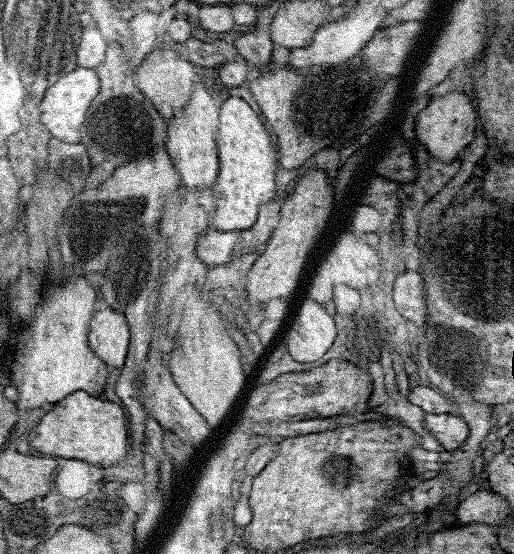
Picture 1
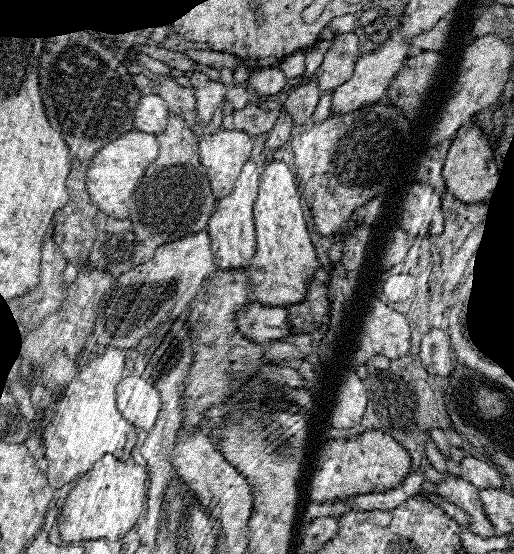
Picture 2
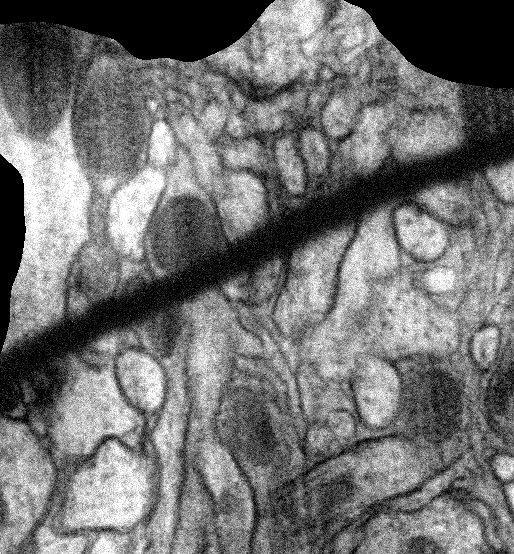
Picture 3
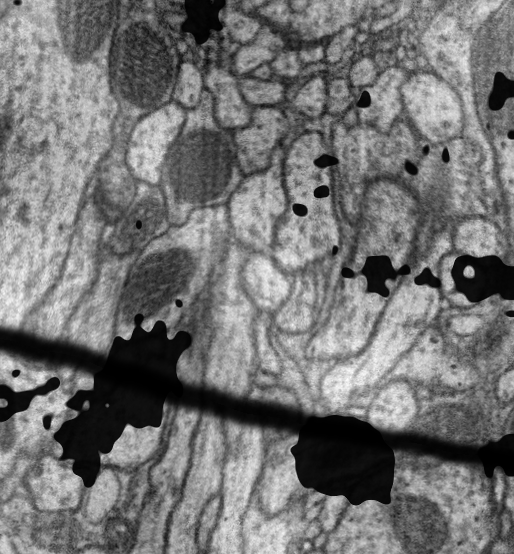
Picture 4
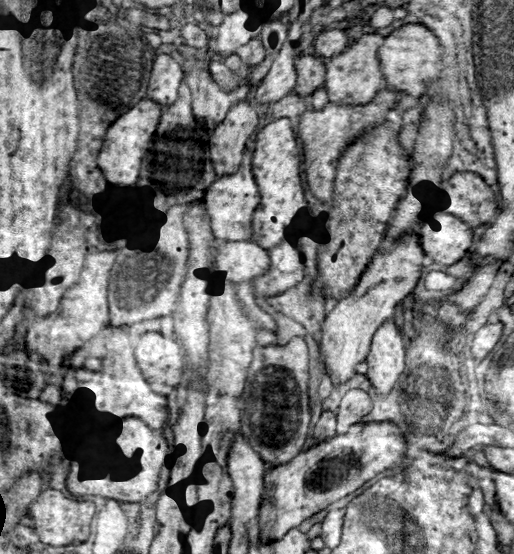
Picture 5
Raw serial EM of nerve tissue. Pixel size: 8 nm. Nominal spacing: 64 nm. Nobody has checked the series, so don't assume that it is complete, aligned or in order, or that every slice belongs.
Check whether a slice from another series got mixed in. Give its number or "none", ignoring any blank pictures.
none

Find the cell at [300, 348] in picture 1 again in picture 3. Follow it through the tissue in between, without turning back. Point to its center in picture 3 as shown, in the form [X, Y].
[377, 388]

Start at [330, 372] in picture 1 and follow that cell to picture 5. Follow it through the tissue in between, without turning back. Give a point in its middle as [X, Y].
[305, 487]

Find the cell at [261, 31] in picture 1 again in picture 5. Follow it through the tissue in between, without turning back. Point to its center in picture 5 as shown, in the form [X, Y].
[310, 74]

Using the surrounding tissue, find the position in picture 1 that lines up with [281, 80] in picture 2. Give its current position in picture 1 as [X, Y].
[227, 22]

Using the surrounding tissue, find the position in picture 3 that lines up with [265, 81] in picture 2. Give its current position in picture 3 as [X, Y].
[265, 113]

